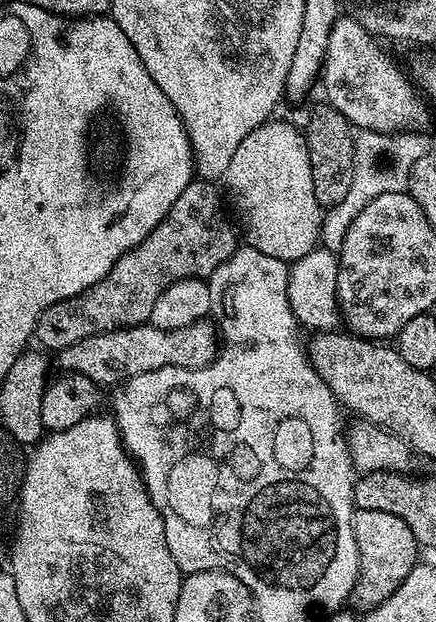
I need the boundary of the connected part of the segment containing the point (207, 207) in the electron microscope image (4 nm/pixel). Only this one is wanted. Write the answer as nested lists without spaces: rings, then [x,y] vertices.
[[[210,180],[190,182],[176,204],[172,204],[164,221],[143,242],[136,244],[136,248],[124,252],[124,256],[112,264],[112,272],[108,272],[104,280],[48,307],[34,329],[38,346],[57,352],[88,336],[103,334],[105,330],[149,323],[152,308],[164,288],[179,278],[209,279],[212,271],[231,258],[236,249],[234,230],[222,211],[223,195],[220,190],[218,195],[214,186],[217,185]]]

